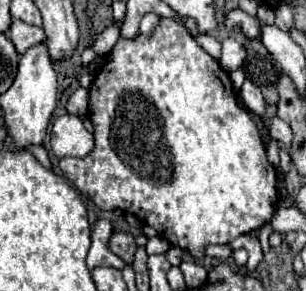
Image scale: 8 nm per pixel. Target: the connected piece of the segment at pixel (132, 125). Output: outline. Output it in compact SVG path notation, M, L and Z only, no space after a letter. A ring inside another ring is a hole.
M161 18L155 26L155 32L151 36L135 36L135 38L119 38L119 42L113 46L113 50L107 54L107 60L93 80L89 88L89 118L95 128L95 150L85 158L61 158L59 166L65 174L65 178L83 194L87 194L97 208L101 210L123 210L127 214L137 216L143 224L153 226L161 238L165 238L169 244L187 250L193 256L203 256L207 244L227 244L233 238L247 234L251 230L261 228L263 224L271 222L275 208L277 208L277 174L275 168L267 162L267 152L261 142L259 130L247 110L243 110L237 102L237 94L231 86L229 74L215 62L195 40L193 36L173 22L171 18Z

